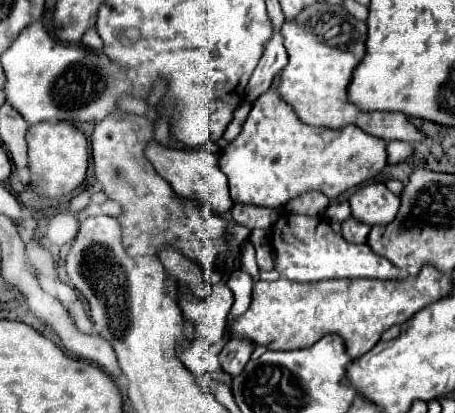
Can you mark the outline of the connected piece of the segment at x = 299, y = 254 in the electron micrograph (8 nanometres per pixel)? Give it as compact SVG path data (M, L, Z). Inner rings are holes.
M284 214L272 226L272 248L274 248L274 270L292 282L318 282L330 278L378 278L390 280L400 278L402 272L386 258L374 254L366 244L350 244L336 234L328 220L322 216Z

